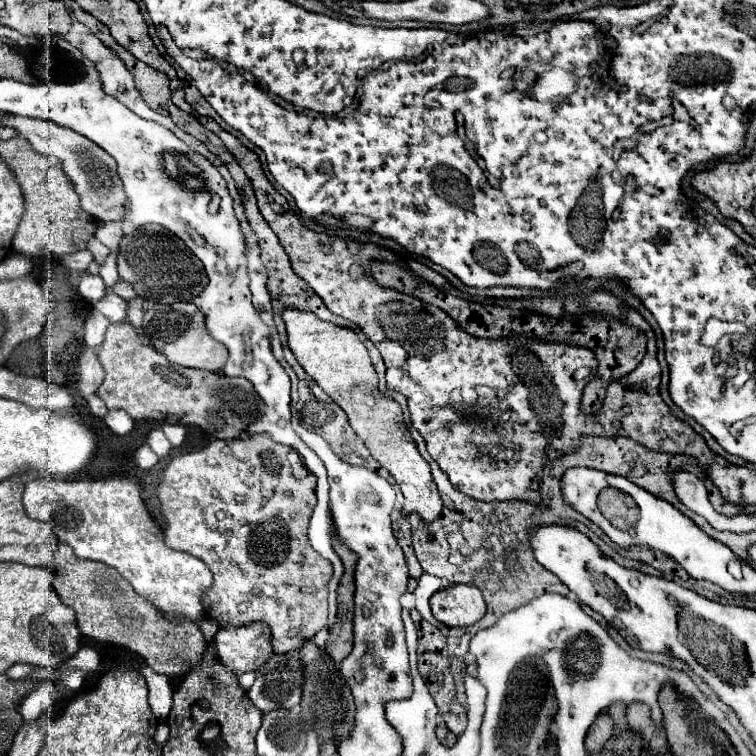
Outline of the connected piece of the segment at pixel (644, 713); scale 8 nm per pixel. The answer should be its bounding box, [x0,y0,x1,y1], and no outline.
[627,702,651,732]

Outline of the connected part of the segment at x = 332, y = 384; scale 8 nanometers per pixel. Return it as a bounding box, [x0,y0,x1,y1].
[283,308,443,524]

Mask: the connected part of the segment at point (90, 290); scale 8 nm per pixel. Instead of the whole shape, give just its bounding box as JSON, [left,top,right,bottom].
[79,274,107,306]

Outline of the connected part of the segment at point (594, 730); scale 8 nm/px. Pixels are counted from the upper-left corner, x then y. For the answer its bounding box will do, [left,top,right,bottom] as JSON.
[585,714,613,752]

